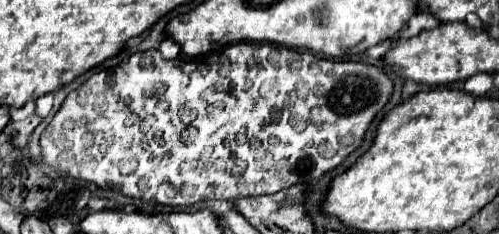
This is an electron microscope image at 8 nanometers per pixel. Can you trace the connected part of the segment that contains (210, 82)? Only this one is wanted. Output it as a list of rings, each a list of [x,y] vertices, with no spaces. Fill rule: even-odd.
[[[237,43],[237,45],[225,47],[221,53],[215,51],[203,57],[181,55],[175,59],[165,59],[161,57],[157,49],[151,49],[151,51],[141,51],[141,53],[131,55],[117,67],[101,69],[99,73],[91,75],[83,85],[79,85],[75,91],[71,91],[39,139],[41,157],[45,165],[69,177],[91,181],[97,187],[117,187],[125,197],[171,205],[171,207],[189,207],[205,199],[235,201],[235,199],[251,197],[251,195],[269,195],[291,185],[303,185],[303,183],[315,181],[325,171],[331,171],[333,167],[337,167],[361,143],[371,119],[389,101],[391,91],[393,91],[393,83],[377,67],[353,63],[353,61],[331,61],[331,59],[315,57],[309,51],[275,47],[269,43],[265,45]]]

